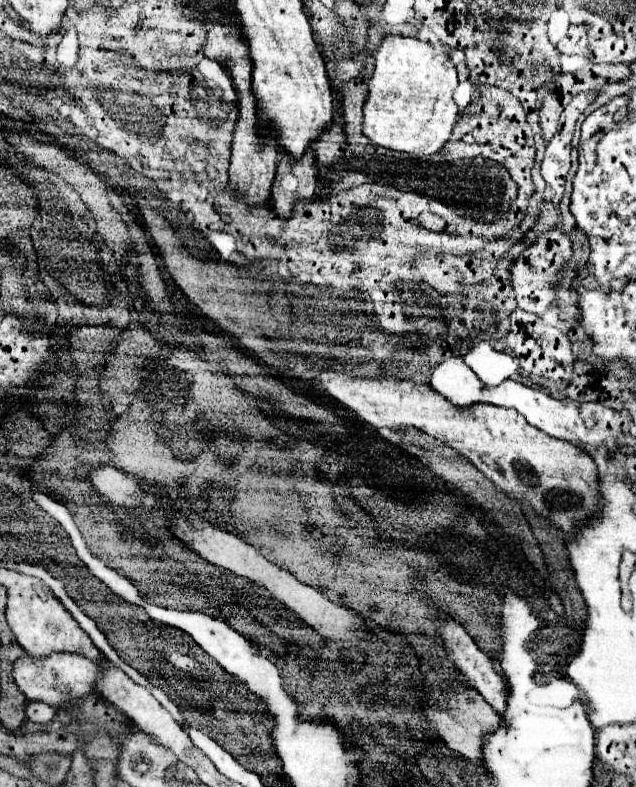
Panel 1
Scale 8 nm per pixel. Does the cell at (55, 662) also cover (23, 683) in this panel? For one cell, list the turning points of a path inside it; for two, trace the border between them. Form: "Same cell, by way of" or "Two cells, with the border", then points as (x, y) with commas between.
Same cell, by way of (47, 668)

